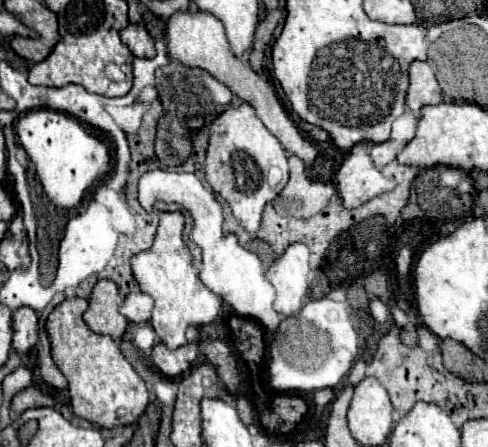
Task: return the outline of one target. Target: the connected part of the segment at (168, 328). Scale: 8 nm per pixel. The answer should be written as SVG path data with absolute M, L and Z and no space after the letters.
M159 212L159 226L151 248L131 258L133 276L141 292L153 298L151 326L155 328L159 340L171 350L187 342L185 330L189 326L201 326L213 322L221 308L221 298L215 292L207 290L199 280L193 256L187 244L183 242L183 222L185 220L181 212Z

